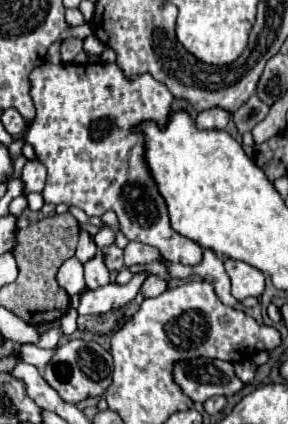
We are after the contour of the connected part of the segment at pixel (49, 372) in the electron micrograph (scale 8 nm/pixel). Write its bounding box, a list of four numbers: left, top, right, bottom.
[44,338,112,404]

